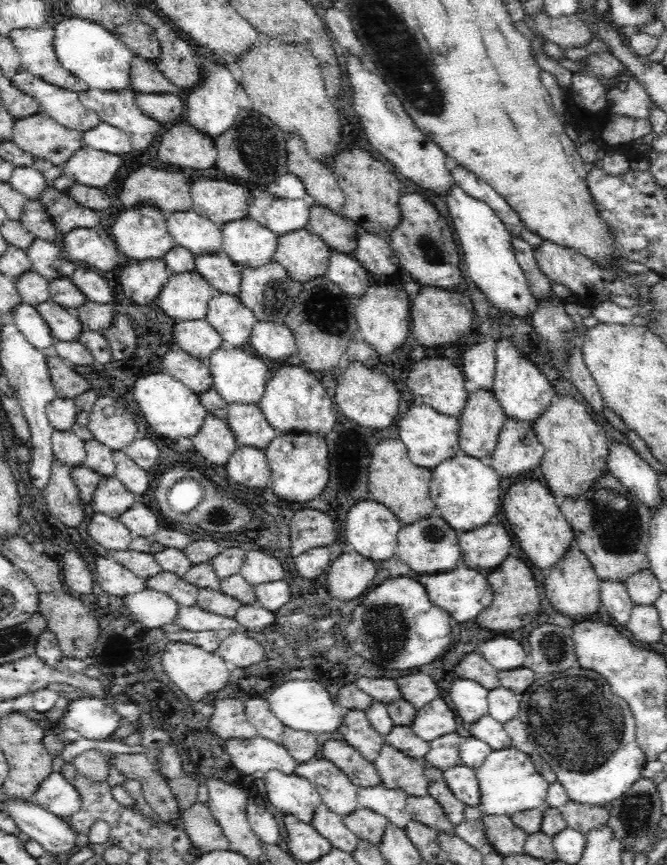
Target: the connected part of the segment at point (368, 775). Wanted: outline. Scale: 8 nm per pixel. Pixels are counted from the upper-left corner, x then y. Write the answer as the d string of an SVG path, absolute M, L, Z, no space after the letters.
M334 738L327 740L322 745L321 754L326 760L336 764L359 788L370 788L371 785L381 784L375 764L366 760L346 741Z

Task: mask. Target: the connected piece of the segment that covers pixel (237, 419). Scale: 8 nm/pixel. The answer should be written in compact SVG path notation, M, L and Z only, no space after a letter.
M240 401L229 404L226 421L238 445L265 449L277 433L258 404L242 404Z

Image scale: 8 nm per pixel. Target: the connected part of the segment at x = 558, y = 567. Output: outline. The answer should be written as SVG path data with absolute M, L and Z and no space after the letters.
M574 544L564 552L564 556L550 568L544 587L546 598L554 606L554 610L562 616L592 616L600 607L600 582L592 563Z

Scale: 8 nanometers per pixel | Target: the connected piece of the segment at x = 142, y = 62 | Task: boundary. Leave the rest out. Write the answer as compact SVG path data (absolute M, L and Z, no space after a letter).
M136 57L131 63L130 86L143 94L185 95L184 90L172 84L151 59Z

